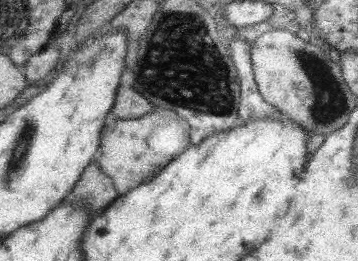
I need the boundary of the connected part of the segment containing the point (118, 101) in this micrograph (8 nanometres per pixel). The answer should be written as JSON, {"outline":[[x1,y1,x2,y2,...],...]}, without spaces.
{"outline":[[120,85,117,88,112,114,118,119,126,120,140,118,154,110,153,105,145,96,142,96,131,86]]}

